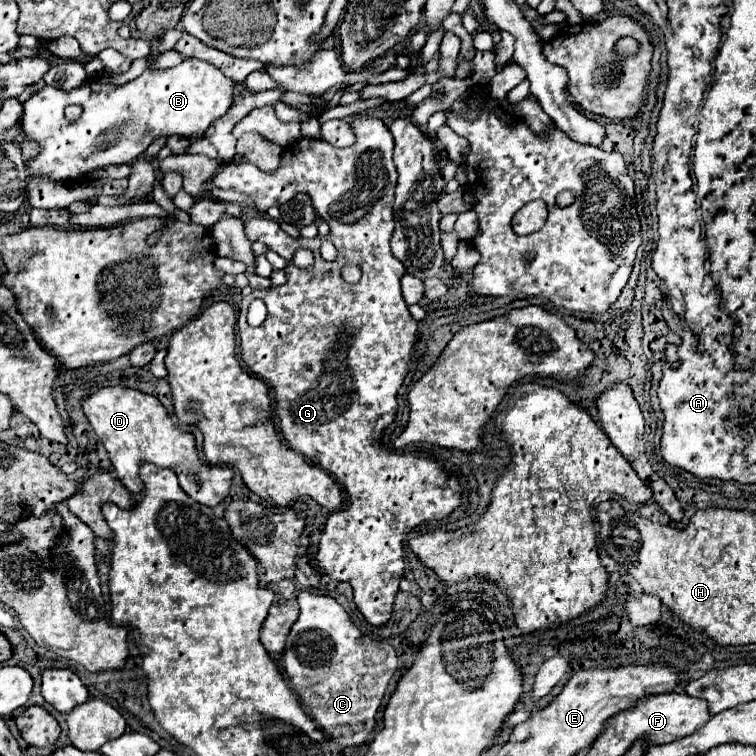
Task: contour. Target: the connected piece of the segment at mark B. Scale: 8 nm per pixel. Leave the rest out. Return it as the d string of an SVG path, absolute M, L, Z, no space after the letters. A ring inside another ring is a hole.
M185 58L181 64L163 72L147 68L137 80L117 88L113 84L101 84L95 80L89 80L85 88L77 88L75 92L59 92L57 88L45 86L25 102L23 128L33 140L39 140L39 144L43 144L43 152L29 162L29 168L33 174L51 176L63 182L75 182L95 168L105 168L111 164L131 164L159 136L203 134L211 126L211 122L225 116L231 108L235 98L233 86L235 82L223 76L221 70L215 70L211 64L193 58ZM69 104L79 104L83 108L81 118L75 122L65 120L63 110Z

